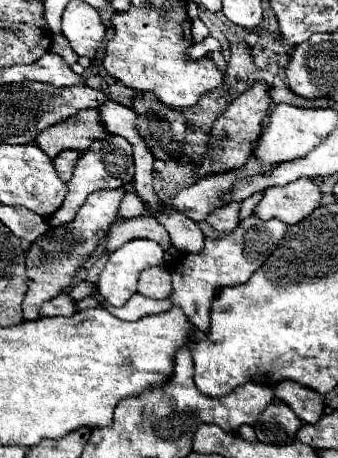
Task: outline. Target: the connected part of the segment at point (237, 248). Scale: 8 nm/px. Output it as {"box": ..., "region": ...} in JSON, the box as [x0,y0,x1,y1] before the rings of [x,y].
{"box":[93,215,287,331],"region":[[[251,215],[251,217],[243,219],[237,225],[237,229],[233,233],[229,233],[227,237],[217,237],[217,239],[205,237],[205,247],[203,247],[201,253],[179,253],[169,263],[173,291],[167,299],[161,299],[161,301],[147,299],[147,297],[135,293],[123,307],[113,307],[113,305],[107,305],[97,291],[93,295],[97,297],[101,307],[105,307],[109,313],[113,313],[115,317],[119,317],[123,321],[137,321],[145,315],[161,313],[161,311],[167,311],[173,305],[179,305],[195,327],[199,327],[201,331],[207,331],[209,329],[209,309],[211,309],[213,293],[223,285],[245,283],[249,279],[249,275],[253,275],[253,271],[257,271],[263,265],[263,261],[273,253],[273,249],[283,239],[285,231],[287,231],[287,225],[281,223],[279,219],[263,221],[257,215]]]}

